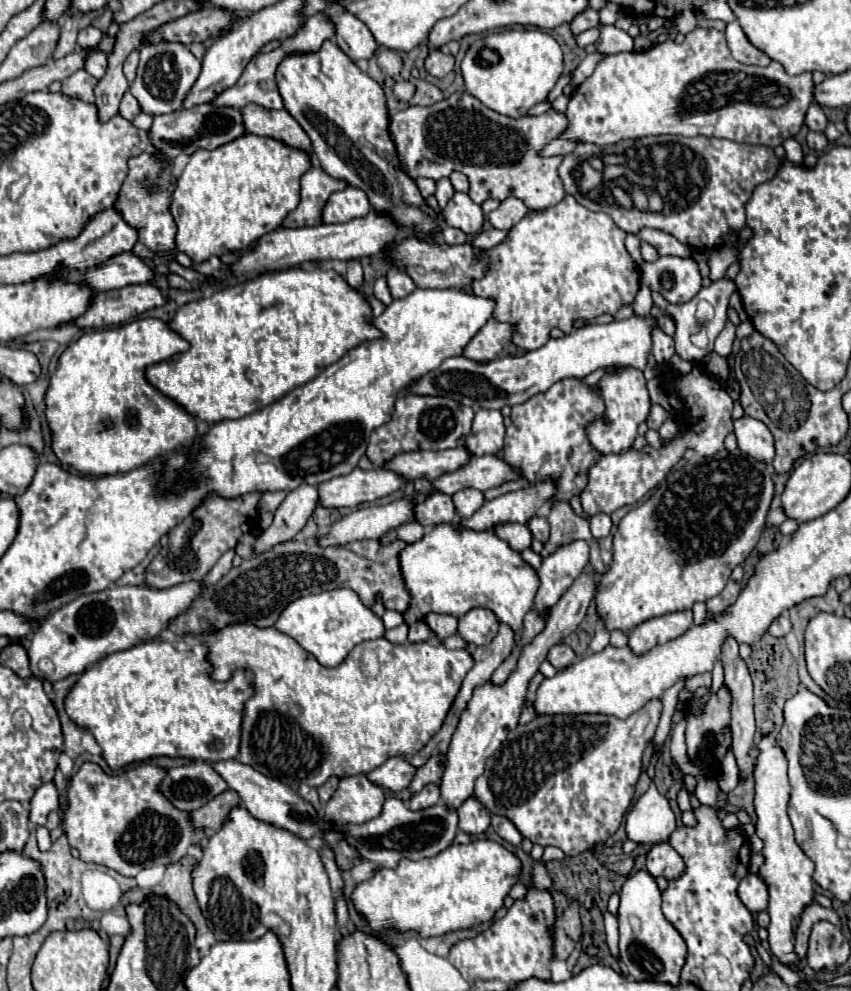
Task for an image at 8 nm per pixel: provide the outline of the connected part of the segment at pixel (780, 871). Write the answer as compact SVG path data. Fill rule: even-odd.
M765 719L761 723L761 741L759 741L759 755L755 761L755 833L763 841L763 865L759 869L759 877L767 885L769 905L767 913L771 923L769 931L769 949L775 959L787 961L795 955L795 929L799 925L799 917L803 907L813 901L813 861L801 851L795 843L793 827L787 815L787 805L791 799L791 787L787 783L787 759L783 749L779 747L777 737L773 735L773 721Z

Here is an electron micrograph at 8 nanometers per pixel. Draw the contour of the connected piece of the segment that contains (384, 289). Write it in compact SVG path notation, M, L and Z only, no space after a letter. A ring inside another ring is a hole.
M379 277L375 281L375 297L381 299L383 303L387 303L387 305L393 301L393 297L389 293L389 287L387 287L387 277Z

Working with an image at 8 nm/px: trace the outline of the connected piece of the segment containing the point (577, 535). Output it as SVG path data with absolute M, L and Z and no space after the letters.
M555 503L551 505L551 513L549 513L549 523L551 523L551 537L545 543L541 557L547 557L551 553L555 553L559 547L573 543L577 539L589 541L591 539L591 531L589 531L589 521L577 517L571 509L571 505L567 503Z

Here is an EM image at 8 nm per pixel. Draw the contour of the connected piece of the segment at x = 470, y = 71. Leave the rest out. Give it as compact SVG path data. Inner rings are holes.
M505 29L477 39L461 61L461 73L467 91L485 107L507 117L523 117L557 83L563 73L563 53L559 43L539 29Z

